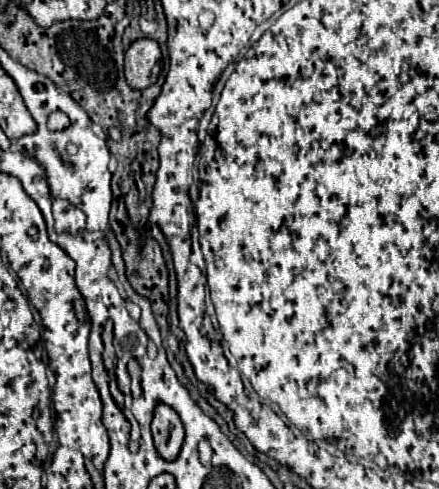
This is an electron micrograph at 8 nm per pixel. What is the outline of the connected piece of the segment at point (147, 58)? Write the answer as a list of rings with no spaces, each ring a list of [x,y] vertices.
[[[137,39],[125,51],[125,77],[129,87],[145,89],[153,85],[153,67],[159,63],[161,51],[153,39]]]

